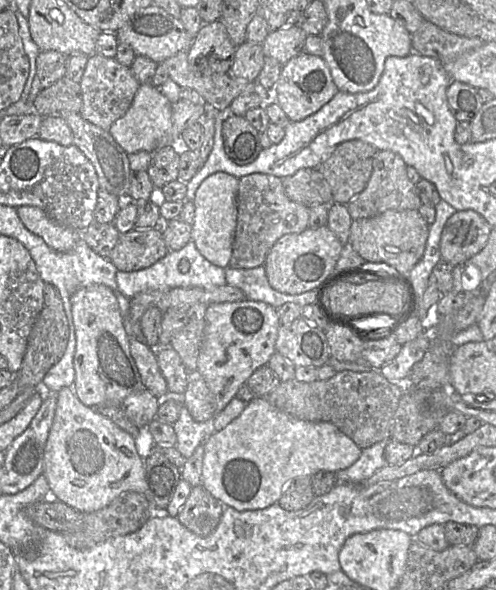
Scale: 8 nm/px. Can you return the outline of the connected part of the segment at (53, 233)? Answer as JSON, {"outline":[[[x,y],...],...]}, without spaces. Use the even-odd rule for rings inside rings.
{"outline":[[[21,206],[17,208],[17,214],[21,222],[30,232],[41,237],[49,247],[56,251],[67,252],[81,240],[81,231],[58,224],[39,207]]]}

